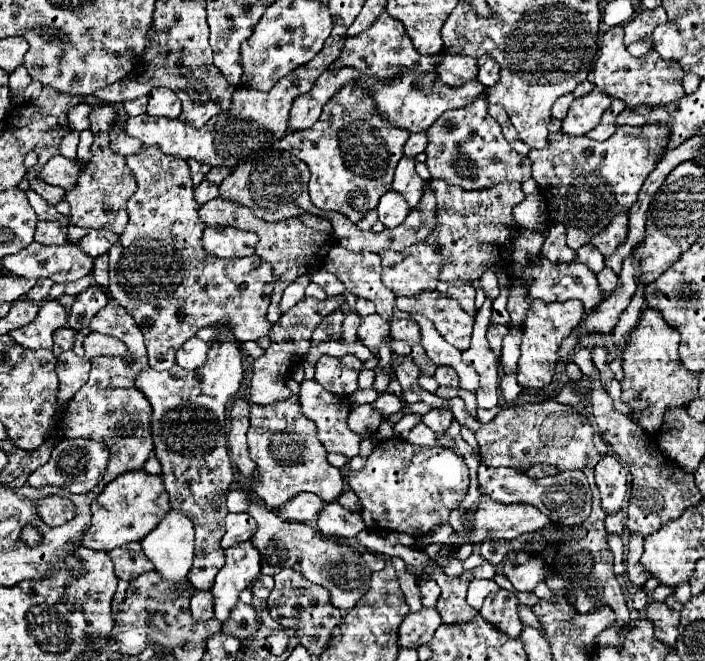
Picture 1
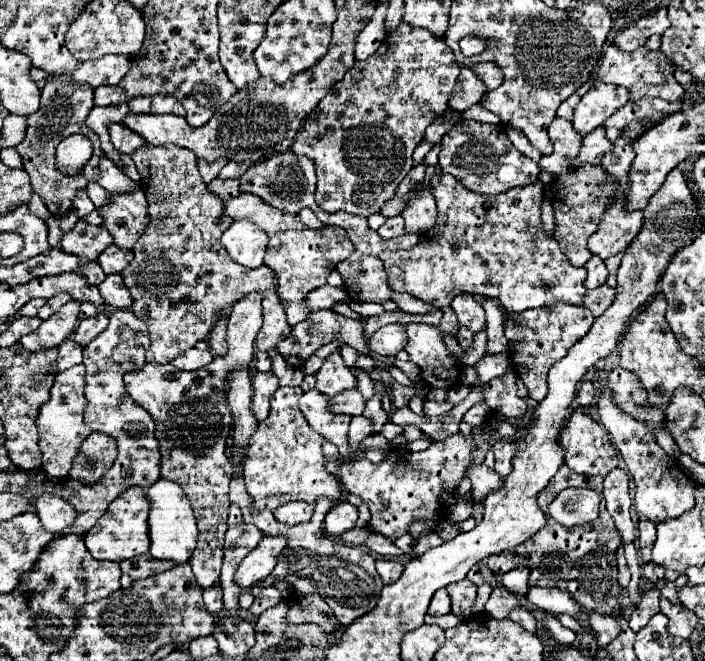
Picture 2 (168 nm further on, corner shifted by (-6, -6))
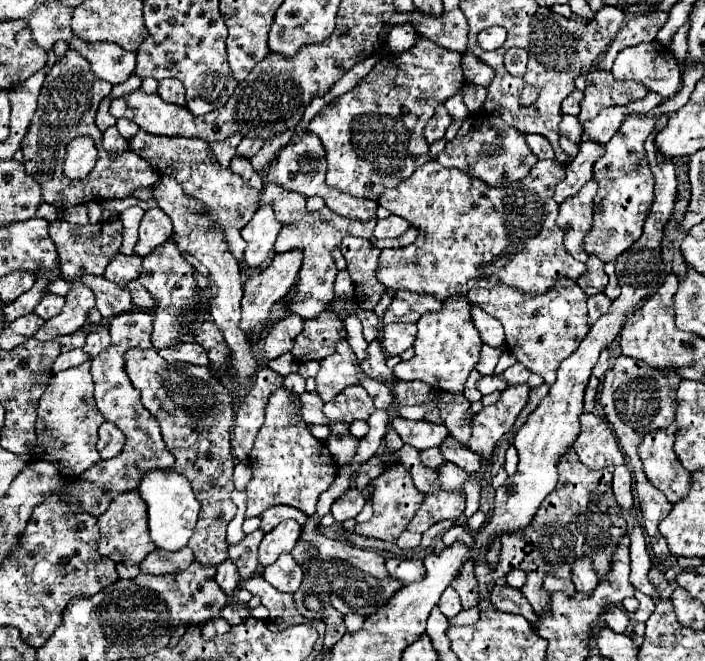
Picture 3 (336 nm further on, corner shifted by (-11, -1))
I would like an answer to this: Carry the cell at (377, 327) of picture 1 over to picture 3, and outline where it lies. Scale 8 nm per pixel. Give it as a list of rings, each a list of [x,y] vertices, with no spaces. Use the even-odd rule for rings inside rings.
[[[386,324],[382,330],[382,348],[390,356],[398,356],[414,344],[416,338],[416,324]]]

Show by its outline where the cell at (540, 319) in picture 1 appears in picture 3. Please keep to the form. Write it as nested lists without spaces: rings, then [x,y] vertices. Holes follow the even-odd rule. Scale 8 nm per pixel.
[[[568,278],[556,280],[552,290],[546,294],[524,294],[514,286],[496,288],[472,288],[468,294],[470,304],[482,308],[486,314],[498,318],[506,330],[508,350],[522,362],[530,372],[540,374],[548,384],[554,384],[556,370],[564,358],[568,358],[588,334],[586,324],[586,300],[588,296],[580,286]]]

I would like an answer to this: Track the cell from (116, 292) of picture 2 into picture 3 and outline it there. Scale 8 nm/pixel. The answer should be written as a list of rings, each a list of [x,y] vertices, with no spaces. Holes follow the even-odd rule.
[[[134,280],[130,286],[128,286],[130,294],[132,294],[132,300],[138,308],[142,310],[152,310],[152,306],[156,306],[156,300],[152,298],[152,294],[148,294],[148,290],[144,290],[144,286],[140,286],[138,280]]]

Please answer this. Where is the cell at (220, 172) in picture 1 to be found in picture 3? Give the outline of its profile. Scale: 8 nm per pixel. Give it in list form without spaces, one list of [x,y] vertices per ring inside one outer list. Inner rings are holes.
[[[244,138],[238,146],[238,154],[244,158],[252,158],[262,148],[262,144],[264,142],[260,142],[260,138]]]

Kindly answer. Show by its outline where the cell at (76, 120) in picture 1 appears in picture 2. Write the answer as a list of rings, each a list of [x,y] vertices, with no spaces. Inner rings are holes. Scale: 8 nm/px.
[[[127,103],[125,105],[119,105],[119,107],[93,107],[93,111],[89,113],[87,117],[87,127],[99,135],[101,143],[107,143],[109,141],[109,131],[107,127],[115,121],[123,121],[129,113],[129,107]]]

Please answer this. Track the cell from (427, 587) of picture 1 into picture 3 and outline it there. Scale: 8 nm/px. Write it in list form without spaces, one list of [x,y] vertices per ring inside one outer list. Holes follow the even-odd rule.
[[[446,588],[446,590],[444,590],[438,606],[440,606],[440,610],[442,610],[442,614],[444,614],[446,618],[454,618],[454,616],[462,610],[460,598],[458,598],[458,594],[456,594],[452,588]]]

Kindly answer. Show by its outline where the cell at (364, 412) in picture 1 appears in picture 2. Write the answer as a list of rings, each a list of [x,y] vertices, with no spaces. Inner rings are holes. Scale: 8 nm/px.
[[[363,415],[351,419],[351,425],[349,425],[349,443],[351,443],[351,445],[357,445],[363,437],[371,435],[371,431],[373,431],[371,419],[367,419],[367,417],[363,417]]]

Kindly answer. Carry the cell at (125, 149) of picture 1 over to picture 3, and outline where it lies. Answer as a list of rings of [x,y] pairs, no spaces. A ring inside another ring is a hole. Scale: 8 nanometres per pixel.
[[[118,118],[116,128],[118,128],[120,136],[122,136],[122,138],[126,138],[126,140],[130,140],[130,138],[138,132],[138,126],[136,126],[132,120],[126,120],[126,118]]]

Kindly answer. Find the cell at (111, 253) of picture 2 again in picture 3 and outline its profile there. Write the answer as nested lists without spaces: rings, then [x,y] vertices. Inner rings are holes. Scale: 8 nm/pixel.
[[[118,254],[108,264],[104,278],[110,282],[116,282],[120,288],[128,288],[128,284],[140,276],[140,262],[142,262],[140,256]]]

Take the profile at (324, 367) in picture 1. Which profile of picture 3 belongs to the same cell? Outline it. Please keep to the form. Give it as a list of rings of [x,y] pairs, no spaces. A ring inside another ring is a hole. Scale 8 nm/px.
[[[344,338],[338,342],[336,352],[320,362],[320,370],[316,376],[316,392],[324,402],[330,402],[344,388],[356,384],[360,384],[360,378],[356,378],[356,354]]]

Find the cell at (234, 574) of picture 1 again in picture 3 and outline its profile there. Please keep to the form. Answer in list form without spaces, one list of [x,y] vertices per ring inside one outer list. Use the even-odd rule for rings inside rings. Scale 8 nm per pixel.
[[[296,520],[280,522],[272,532],[264,534],[264,540],[260,544],[260,564],[268,566],[278,560],[280,554],[290,552],[300,538],[302,526]]]

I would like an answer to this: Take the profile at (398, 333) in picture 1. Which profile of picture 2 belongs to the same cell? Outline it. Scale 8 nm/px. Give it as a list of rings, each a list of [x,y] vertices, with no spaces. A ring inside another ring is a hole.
[[[451,307],[443,309],[443,319],[441,319],[441,327],[433,327],[433,325],[423,325],[423,323],[409,323],[407,325],[407,345],[405,345],[405,351],[409,353],[411,361],[419,367],[421,371],[421,379],[423,381],[429,381],[431,387],[443,387],[443,389],[449,389],[453,387],[457,381],[459,381],[459,375],[461,375],[461,367],[459,363],[455,361],[455,357],[451,357],[451,353],[447,351],[443,339],[441,339],[441,333],[447,331],[451,335],[457,335],[457,329],[459,327],[459,321],[453,313]]]

